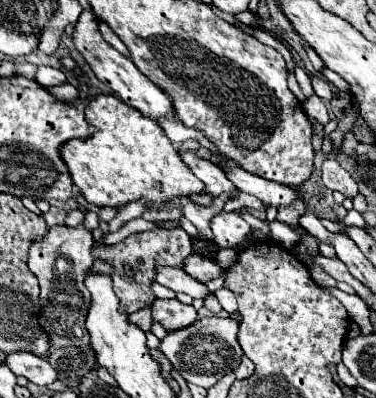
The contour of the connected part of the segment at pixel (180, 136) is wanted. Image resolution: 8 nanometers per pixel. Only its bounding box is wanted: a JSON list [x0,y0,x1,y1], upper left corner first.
[156,115,218,153]

